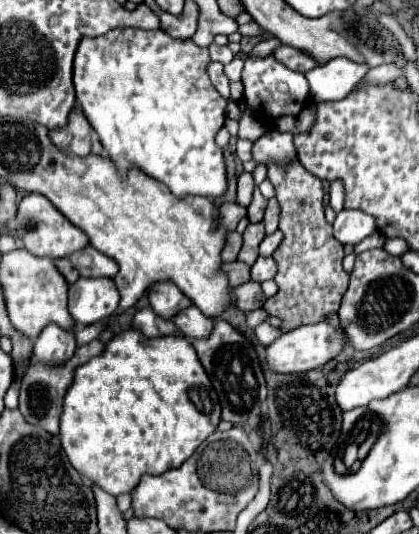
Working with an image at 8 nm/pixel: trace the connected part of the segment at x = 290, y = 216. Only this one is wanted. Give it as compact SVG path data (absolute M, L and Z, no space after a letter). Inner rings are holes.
M300 162L290 164L290 168L274 168L274 164L270 164L268 180L274 184L276 198L282 208L280 230L284 232L284 240L272 254L278 264L274 280L280 290L276 296L266 300L264 310L270 316L280 318L280 330L288 332L300 324L322 322L328 312L336 312L348 288L348 274L342 270L342 244L334 240L332 226L324 218L322 182L306 172Z

